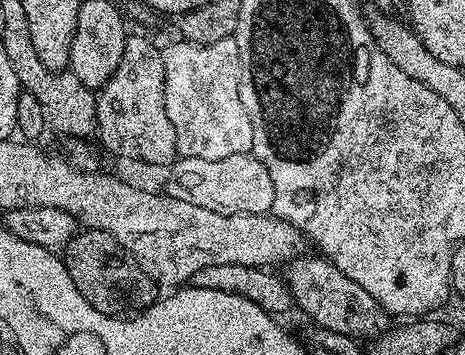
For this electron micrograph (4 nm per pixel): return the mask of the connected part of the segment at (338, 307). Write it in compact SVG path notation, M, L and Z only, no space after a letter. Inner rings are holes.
M308 253L299 259L293 259L287 264L282 278L288 284L292 294L293 304L297 308L301 307L316 327L325 327L334 333L346 333L353 337L360 335L379 336L385 328L389 326L390 319L384 308L362 289L346 273L342 273L329 259L317 257L315 254Z

